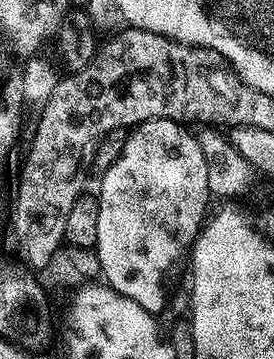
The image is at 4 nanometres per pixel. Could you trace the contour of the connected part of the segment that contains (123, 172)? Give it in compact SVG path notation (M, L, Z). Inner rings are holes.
M148 120L142 124L136 125L128 133L125 145L121 148L121 153L117 156L117 161L106 170L101 176L101 193L96 193L95 199L99 206L99 226L97 227L97 246L96 253L101 264L101 276L104 283L112 288L114 292L123 294L131 298L131 302L139 302L143 310L154 314L161 314L165 308L165 275L176 266L181 260L181 255L188 253L192 249L193 241L197 238L197 233L201 231L201 225L207 219L205 207L211 201L211 195L207 184L207 163L203 156L203 150L200 149L198 137L192 132L189 133L184 123L176 120Z

